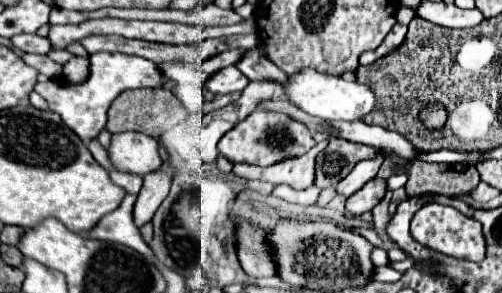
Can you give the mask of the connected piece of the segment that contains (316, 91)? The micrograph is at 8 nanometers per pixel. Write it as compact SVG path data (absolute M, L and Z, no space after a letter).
M303 70L301 74L291 76L283 92L291 98L295 106L299 106L309 116L317 116L329 122L331 120L347 120L347 122L361 120L375 106L375 94L369 90L369 86L359 84L359 82L345 82L343 78L321 74L315 70Z

